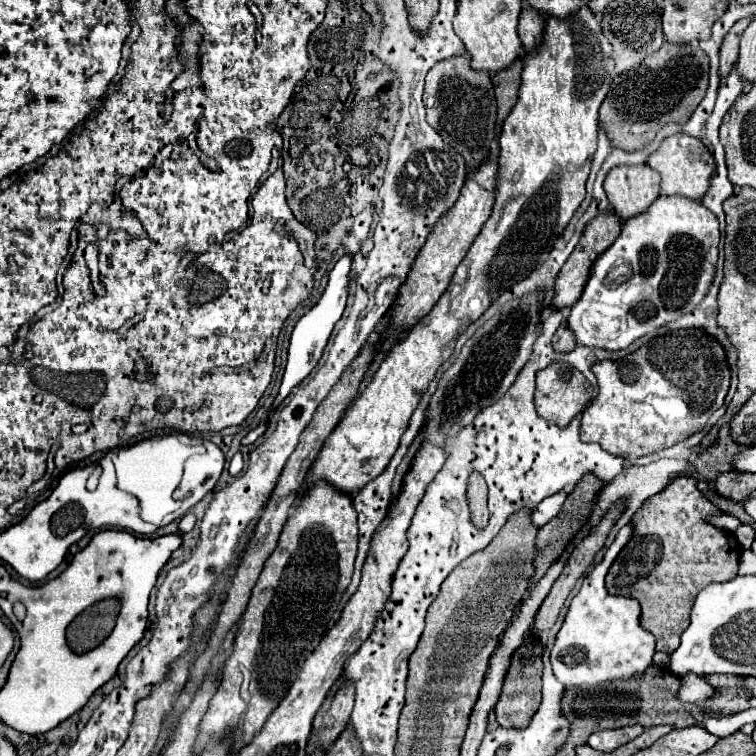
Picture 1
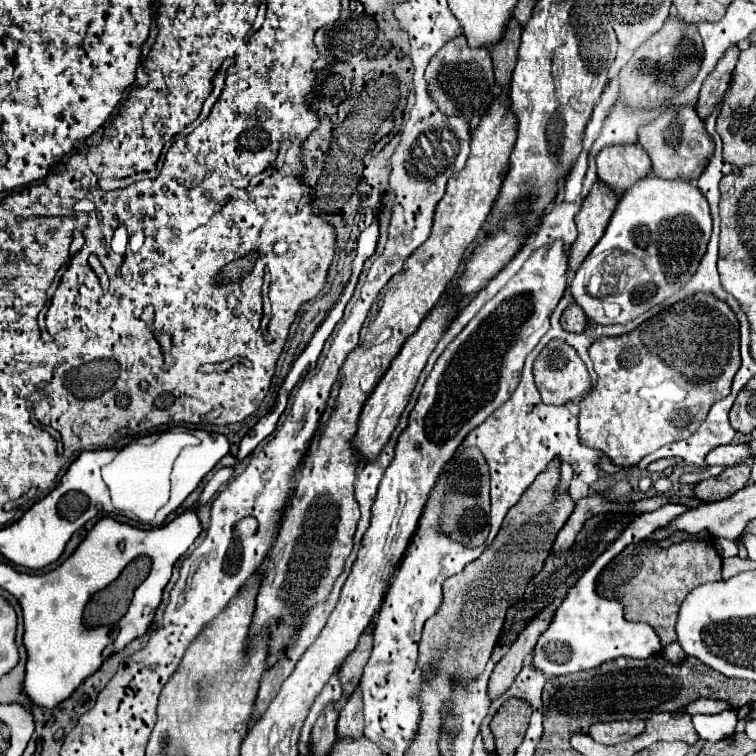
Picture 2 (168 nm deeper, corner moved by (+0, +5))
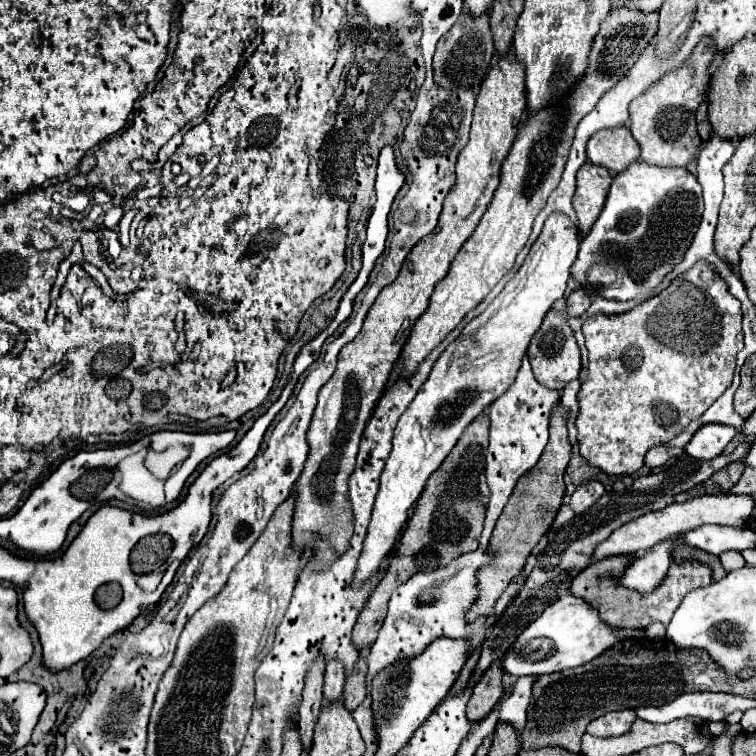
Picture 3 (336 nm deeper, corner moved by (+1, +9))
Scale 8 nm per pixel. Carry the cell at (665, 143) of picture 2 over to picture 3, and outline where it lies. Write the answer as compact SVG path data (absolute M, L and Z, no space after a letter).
M704 39L692 57L676 71L666 73L654 87L632 101L630 131L642 147L642 161L658 167L686 167L696 159L702 143L696 131L696 109L704 101L704 87L710 79L710 65L714 61L714 47Z

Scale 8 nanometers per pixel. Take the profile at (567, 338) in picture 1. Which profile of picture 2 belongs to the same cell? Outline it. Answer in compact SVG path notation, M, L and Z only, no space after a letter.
M569 305L565 311L563 311L563 317L561 317L561 325L571 331L571 333L581 333L587 325L587 315L581 307L577 305Z

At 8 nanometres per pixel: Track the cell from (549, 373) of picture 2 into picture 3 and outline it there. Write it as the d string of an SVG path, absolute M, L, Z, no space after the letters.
M550 311L538 331L538 335L532 339L530 347L528 347L528 359L530 359L530 365L532 365L532 371L536 375L536 381L542 383L544 387L548 389L564 389L566 383L578 379L580 375L580 349L576 345L576 339L574 339L574 333L572 329L568 327L568 323L564 321L564 317L558 313L558 311Z

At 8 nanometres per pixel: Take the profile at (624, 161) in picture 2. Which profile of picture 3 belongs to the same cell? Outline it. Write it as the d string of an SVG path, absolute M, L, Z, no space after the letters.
M628 127L602 129L588 141L588 159L594 165L606 167L612 175L618 175L630 163L640 159L640 145L632 139Z

